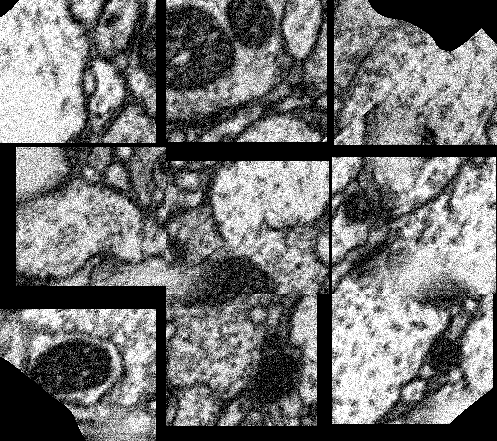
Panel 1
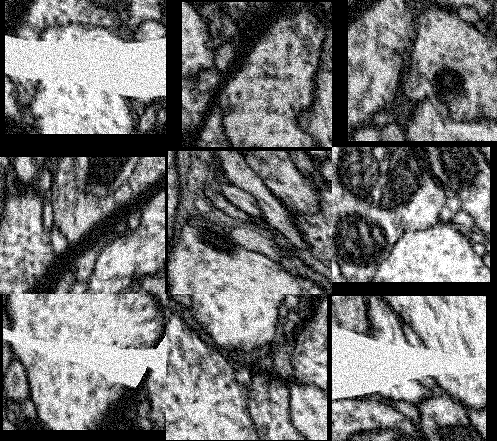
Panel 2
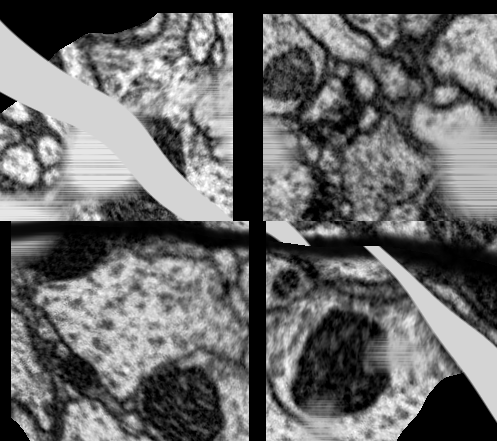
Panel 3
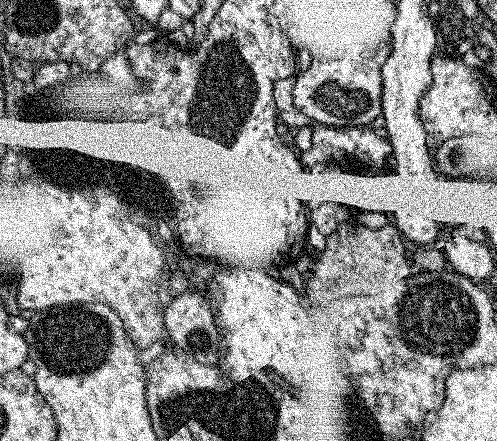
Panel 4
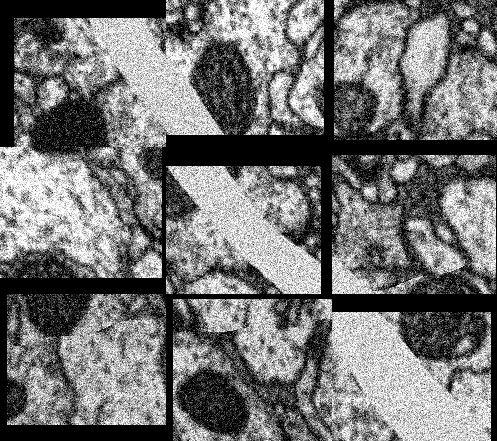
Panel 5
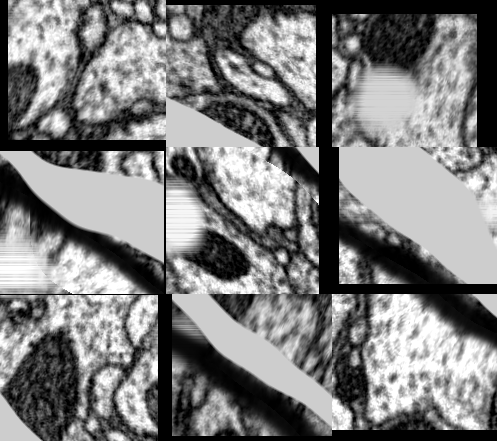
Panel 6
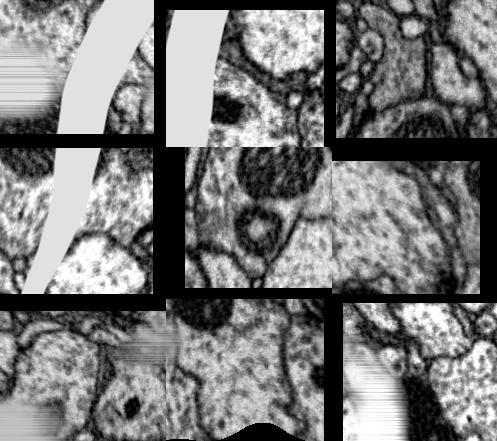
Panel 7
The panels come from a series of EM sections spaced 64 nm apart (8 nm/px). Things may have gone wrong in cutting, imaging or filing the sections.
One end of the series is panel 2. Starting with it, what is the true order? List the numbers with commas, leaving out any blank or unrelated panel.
2, 1, 7, 6, 5, 3, 4

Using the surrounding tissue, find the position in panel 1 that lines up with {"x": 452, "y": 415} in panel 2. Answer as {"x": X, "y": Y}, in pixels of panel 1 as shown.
{"x": 99, "y": 42}

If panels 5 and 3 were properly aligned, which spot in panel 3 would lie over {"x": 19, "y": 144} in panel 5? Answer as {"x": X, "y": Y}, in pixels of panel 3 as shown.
{"x": 19, "y": 269}

